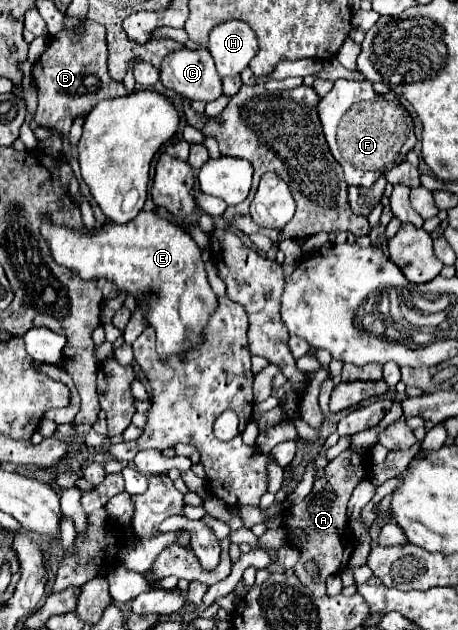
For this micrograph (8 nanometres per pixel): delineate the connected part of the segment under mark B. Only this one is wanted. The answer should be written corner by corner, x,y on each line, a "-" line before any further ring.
92,21
86,23
86,31
80,35
76,33
76,41
64,37
52,37
46,51
40,55
40,59
32,65
32,77
38,89
38,109
34,115
34,121
38,125
48,125
60,131
62,135
68,135
72,121
76,115
88,115
90,109
102,101
112,97
126,95
126,87
120,81
112,81
106,67
106,39
104,39
104,27
96,25

